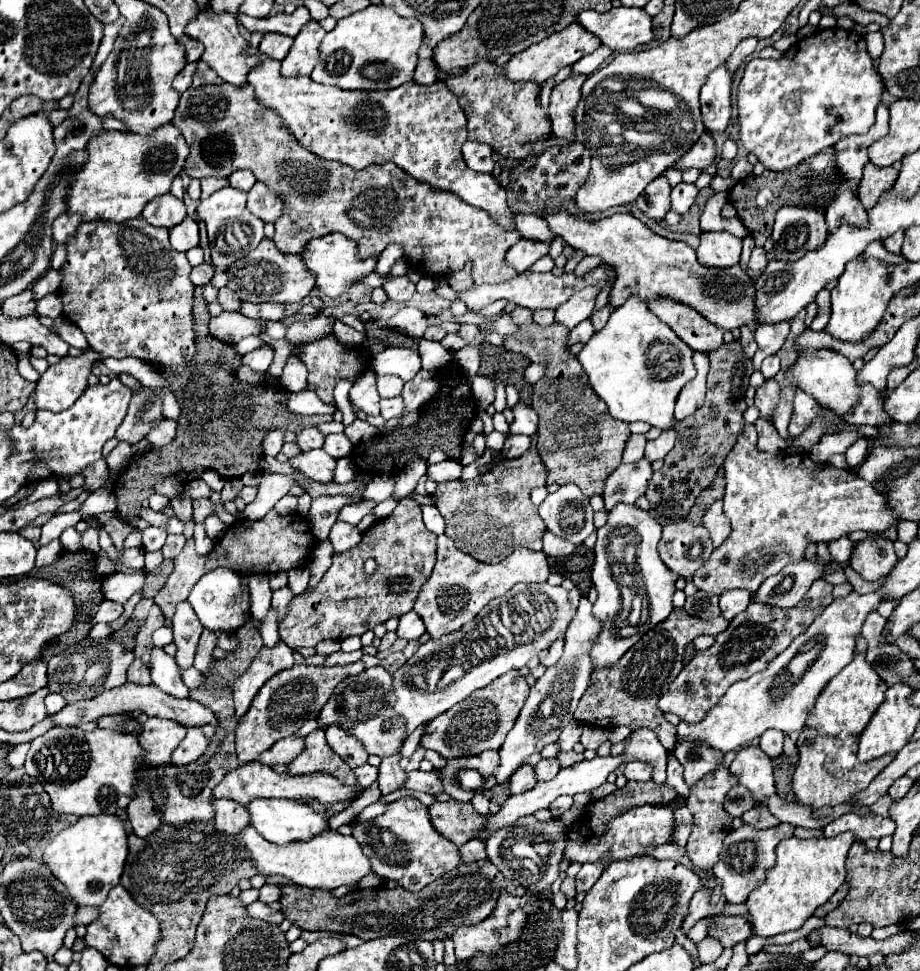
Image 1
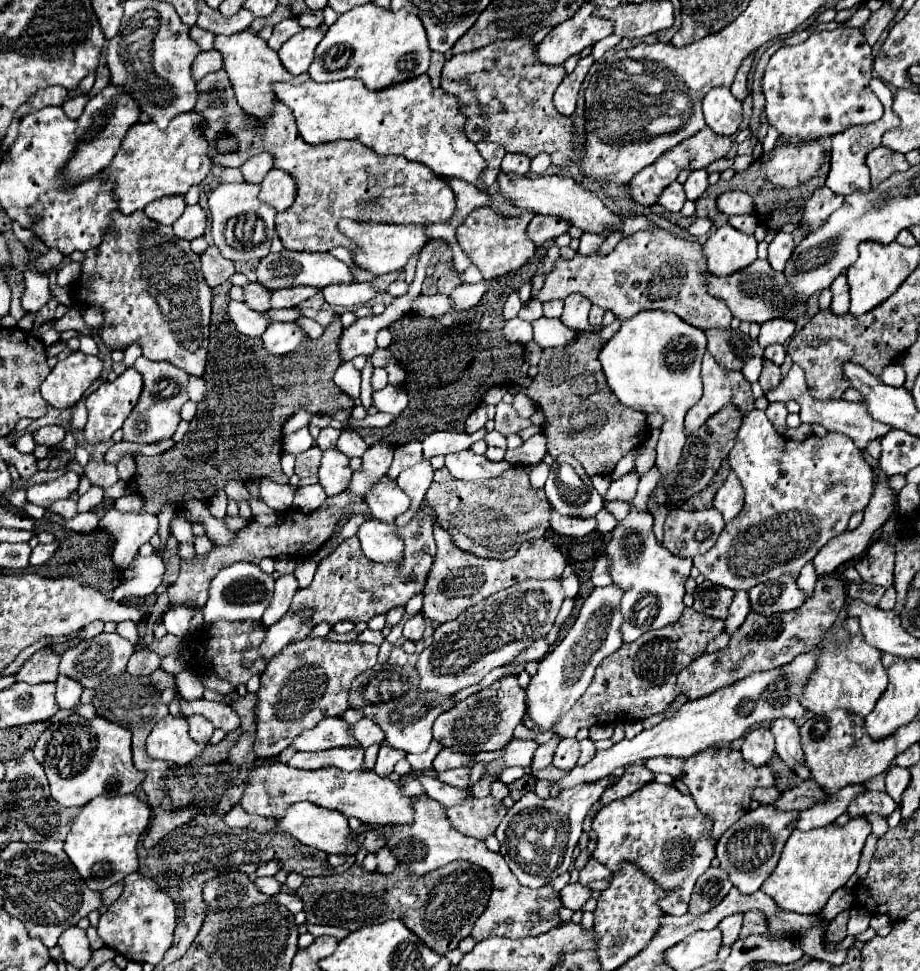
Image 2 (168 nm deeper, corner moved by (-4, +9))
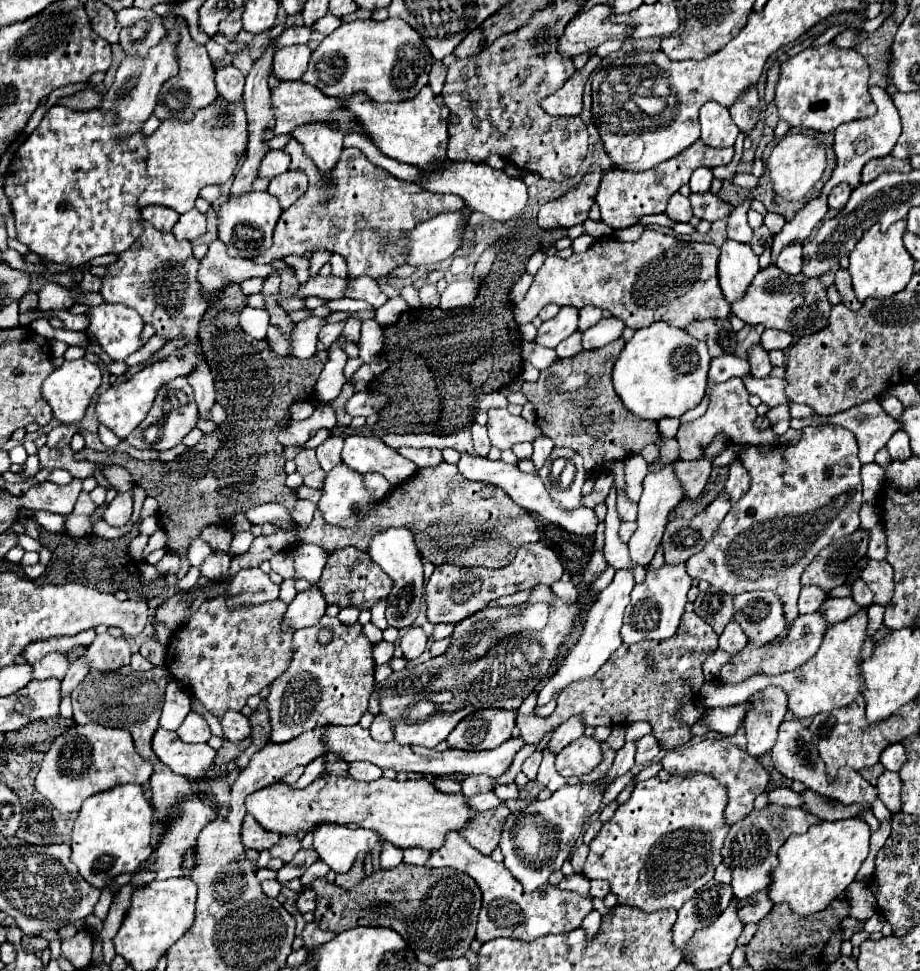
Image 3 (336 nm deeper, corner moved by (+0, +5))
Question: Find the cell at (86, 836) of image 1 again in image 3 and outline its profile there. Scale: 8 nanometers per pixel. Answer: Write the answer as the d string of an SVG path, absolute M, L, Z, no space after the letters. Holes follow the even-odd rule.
M122 784L112 790L90 796L82 804L82 810L76 818L74 832L72 832L72 856L70 858L78 866L78 872L82 874L82 878L94 888L102 888L110 878L116 878L118 874L140 868L140 864L152 854L152 844L150 844L152 818L154 818L154 810L152 810L150 800L144 796L142 786Z

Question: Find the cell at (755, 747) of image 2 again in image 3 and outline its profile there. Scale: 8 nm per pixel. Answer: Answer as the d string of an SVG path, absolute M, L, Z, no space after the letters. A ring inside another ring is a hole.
M764 688L748 698L748 712L742 722L748 738L748 754L762 756L774 742L778 726L782 724L788 712L788 696L782 688Z

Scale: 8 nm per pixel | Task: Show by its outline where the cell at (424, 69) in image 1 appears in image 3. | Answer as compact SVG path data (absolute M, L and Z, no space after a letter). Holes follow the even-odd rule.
M434 62L432 72L430 72L430 88L432 88L432 92L440 94L442 86L444 86L444 80L446 80L446 66L442 62Z

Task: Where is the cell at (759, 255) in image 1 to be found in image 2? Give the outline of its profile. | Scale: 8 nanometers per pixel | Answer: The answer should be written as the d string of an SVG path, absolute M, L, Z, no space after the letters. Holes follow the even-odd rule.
M780 230L774 236L774 240L770 242L770 246L768 246L768 262L772 264L772 268L778 270L778 272L784 270L784 264L790 258L792 250L794 250L794 238L792 238L792 234L786 234L786 232Z

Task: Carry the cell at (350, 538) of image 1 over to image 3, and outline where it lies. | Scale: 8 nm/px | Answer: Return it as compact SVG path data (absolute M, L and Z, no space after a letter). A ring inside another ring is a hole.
M388 528L380 534L376 534L370 542L368 556L394 580L394 588L388 596L388 608L386 608L386 620L388 626L394 628L410 628L420 612L422 596L424 596L424 566L422 558L414 546L414 538L408 528Z

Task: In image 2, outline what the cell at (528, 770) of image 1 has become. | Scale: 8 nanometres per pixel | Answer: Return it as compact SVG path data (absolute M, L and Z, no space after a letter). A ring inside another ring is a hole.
M560 736L548 740L546 744L540 744L540 746L536 748L536 752L534 752L534 758L532 758L530 770L536 772L536 770L544 770L544 768L548 768L550 762L552 762L552 754L554 754L558 742L560 742Z

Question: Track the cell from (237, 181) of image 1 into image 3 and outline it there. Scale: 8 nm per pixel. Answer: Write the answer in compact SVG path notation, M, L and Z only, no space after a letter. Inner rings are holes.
M270 150L260 164L260 176L274 178L278 174L288 172L288 168L290 168L290 156L282 150Z

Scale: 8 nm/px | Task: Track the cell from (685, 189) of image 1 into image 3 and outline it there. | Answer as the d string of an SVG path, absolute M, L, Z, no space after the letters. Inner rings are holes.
M698 168L690 178L690 190L700 192L700 194L708 192L712 180L714 180L714 174L712 174L710 168Z

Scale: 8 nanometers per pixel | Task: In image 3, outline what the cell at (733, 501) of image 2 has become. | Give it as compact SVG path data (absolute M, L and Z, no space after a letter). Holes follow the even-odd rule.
M734 460L730 464L730 476L726 480L724 492L730 496L730 502L738 502L750 488L750 476L744 466L740 466L740 460Z

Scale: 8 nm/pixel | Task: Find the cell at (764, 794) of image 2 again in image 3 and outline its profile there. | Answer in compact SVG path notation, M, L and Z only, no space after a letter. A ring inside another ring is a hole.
M776 788L772 792L768 792L768 802L772 804L780 804L780 806L792 806L792 808L802 808L804 800L800 794L796 794L790 788Z

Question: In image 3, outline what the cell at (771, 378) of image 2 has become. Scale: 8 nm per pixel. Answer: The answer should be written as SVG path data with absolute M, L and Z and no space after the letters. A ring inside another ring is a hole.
M754 344L748 348L748 362L752 368L752 376L756 376L756 378L766 378L772 370L768 352L760 344Z

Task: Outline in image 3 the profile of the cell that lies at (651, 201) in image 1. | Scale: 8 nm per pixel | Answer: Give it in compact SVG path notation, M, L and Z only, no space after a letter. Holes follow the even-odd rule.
M676 192L670 202L668 202L668 208L666 208L666 216L670 220L676 220L676 222L690 222L692 220L692 206L690 206L690 200L686 196L682 196L680 192Z

